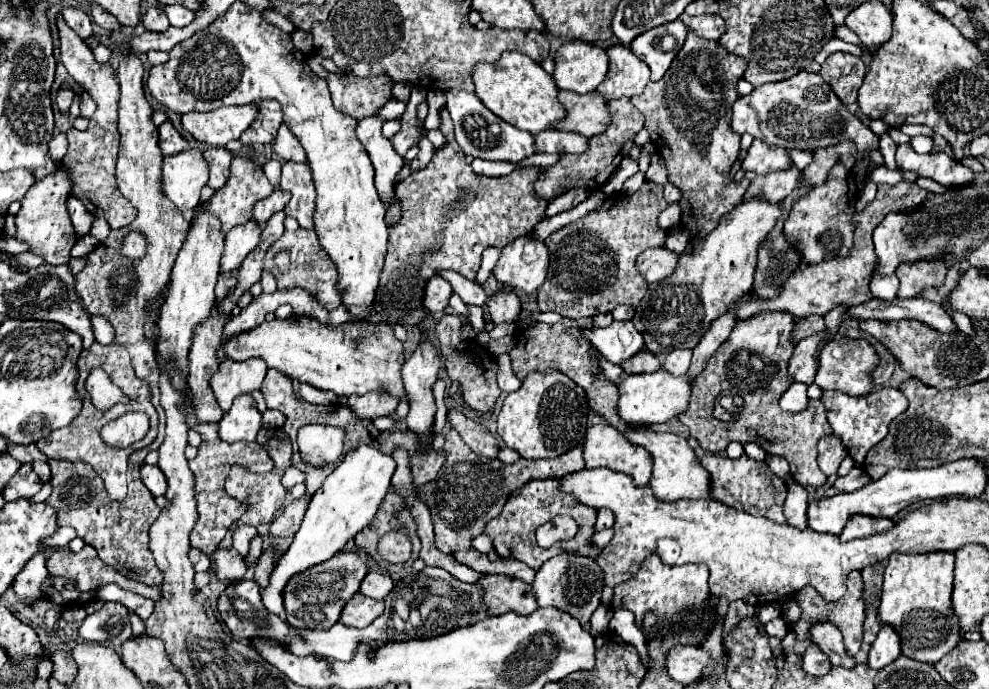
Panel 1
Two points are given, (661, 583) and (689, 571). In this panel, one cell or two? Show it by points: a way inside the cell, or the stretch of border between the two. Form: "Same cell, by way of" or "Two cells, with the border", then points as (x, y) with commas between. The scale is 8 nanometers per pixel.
Same cell, by way of (663, 586)

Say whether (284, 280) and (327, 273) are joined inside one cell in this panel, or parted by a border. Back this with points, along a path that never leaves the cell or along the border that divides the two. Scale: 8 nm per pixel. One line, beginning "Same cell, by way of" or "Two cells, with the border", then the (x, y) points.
Same cell, by way of (305, 274)

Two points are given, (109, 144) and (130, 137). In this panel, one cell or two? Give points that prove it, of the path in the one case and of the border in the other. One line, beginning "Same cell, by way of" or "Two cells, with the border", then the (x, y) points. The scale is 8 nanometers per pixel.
Two cells, with the border (135, 220), (137, 209), (130, 200), (120, 193), (116, 181), (116, 163), (121, 142), (121, 134), (118, 128), (121, 88), (116, 75)

